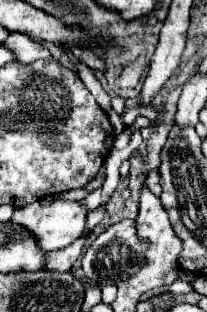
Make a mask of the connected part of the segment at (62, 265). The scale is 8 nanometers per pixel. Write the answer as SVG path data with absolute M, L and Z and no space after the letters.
M80 237L76 239L72 245L68 245L66 249L60 249L60 251L52 251L52 253L46 253L46 259L44 259L44 265L42 269L52 269L52 271L70 271L74 261L78 259L80 251L84 251L84 245L86 245L88 237Z

